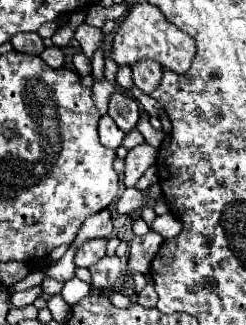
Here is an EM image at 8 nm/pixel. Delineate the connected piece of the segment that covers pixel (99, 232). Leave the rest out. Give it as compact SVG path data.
M106 208L102 212L90 216L82 224L82 228L80 228L80 232L78 232L76 240L74 240L74 248L80 248L84 242L94 240L94 238L110 238L112 230L114 228L112 228L112 220L110 220L110 210Z

